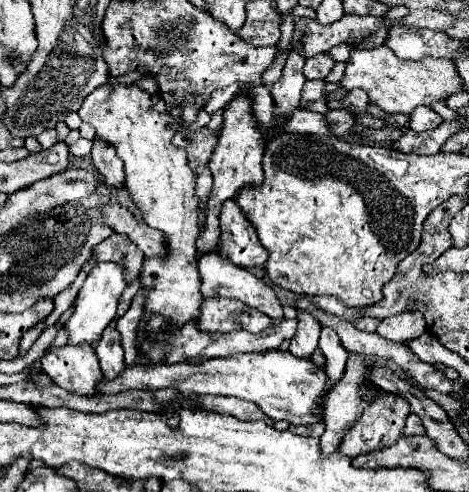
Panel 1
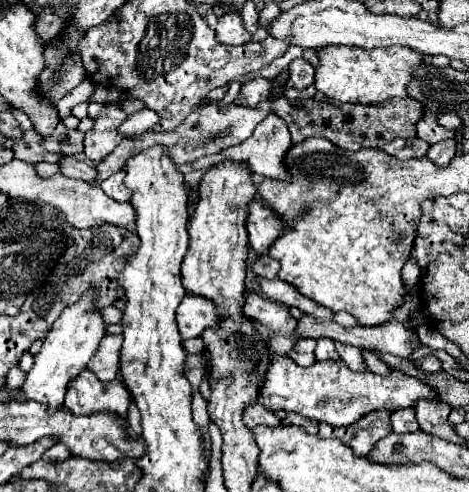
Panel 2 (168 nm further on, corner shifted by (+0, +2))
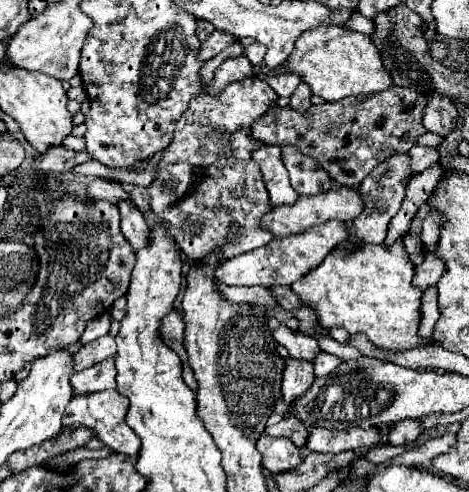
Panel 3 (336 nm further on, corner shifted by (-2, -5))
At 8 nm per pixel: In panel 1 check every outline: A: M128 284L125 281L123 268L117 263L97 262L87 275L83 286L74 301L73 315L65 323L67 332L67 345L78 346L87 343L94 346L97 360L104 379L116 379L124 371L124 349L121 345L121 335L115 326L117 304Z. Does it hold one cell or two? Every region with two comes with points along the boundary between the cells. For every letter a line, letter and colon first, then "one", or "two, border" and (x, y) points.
A: two, border (114, 323), (110, 323), (102, 331), (101, 337), (95, 346)

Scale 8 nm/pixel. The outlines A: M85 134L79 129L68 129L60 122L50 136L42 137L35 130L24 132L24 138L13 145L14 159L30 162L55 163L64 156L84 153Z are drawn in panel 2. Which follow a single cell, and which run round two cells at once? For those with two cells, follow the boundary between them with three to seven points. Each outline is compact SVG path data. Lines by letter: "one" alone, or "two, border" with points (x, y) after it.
A: two, border (42, 137), (40, 143), (46, 149), (60, 153), (63, 156)

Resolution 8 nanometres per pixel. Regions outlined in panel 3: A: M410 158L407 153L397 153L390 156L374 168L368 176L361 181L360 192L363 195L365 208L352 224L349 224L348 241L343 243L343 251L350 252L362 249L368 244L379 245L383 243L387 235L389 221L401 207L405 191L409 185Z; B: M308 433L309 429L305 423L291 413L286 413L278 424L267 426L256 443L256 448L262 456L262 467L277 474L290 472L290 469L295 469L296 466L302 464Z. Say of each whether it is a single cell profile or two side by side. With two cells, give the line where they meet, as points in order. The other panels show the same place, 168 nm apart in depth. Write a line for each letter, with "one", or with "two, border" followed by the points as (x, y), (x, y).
A: one
B: two, border (264, 433), (272, 436), (287, 437), (303, 450)

